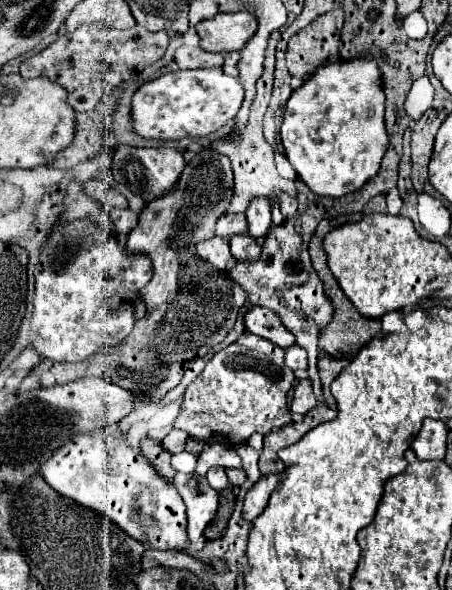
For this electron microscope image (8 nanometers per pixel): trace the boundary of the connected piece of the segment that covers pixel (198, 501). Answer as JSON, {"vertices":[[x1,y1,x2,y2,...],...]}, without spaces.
{"vertices":[[177,472,173,480,175,490,187,506,187,536,189,542,197,542,203,536,205,526,215,518,219,494,207,484,205,476]]}

